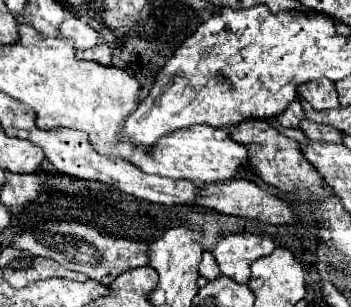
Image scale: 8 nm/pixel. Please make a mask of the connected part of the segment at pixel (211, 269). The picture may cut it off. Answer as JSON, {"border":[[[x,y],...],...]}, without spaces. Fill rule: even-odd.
{"border":[[[204,252],[202,256],[204,256],[204,258],[202,258],[202,264],[200,264],[200,274],[202,274],[206,280],[214,280],[214,278],[222,276],[222,272],[220,272],[214,256],[212,256],[210,252]]]}

